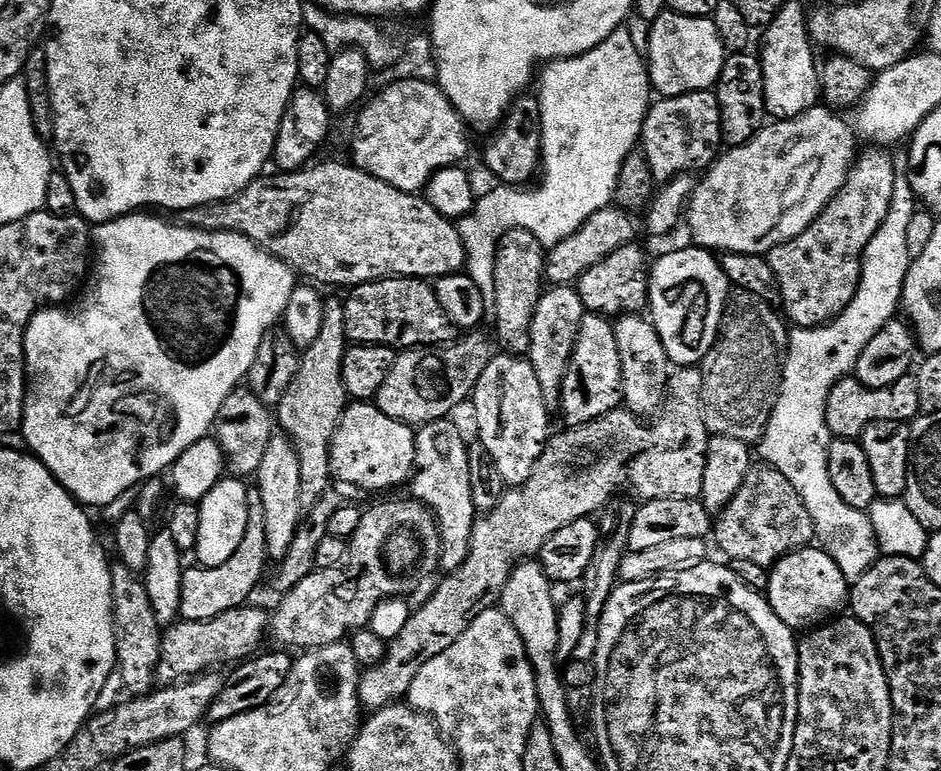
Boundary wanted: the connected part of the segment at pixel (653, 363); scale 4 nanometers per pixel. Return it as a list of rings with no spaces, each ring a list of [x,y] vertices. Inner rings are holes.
[[[628,314],[615,325],[618,350],[622,358],[622,378],[624,379],[624,399],[627,411],[637,418],[652,418],[663,408],[668,395],[670,361],[666,350],[656,333],[655,324],[636,314]]]

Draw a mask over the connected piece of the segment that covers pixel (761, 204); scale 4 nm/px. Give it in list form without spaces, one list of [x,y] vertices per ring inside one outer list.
[[[817,106],[803,112],[795,120],[769,123],[760,129],[750,143],[725,151],[707,169],[705,176],[708,177],[695,185],[692,199],[687,205],[686,224],[692,227],[692,236],[696,239],[693,241],[699,247],[720,254],[741,252],[764,256],[773,248],[803,234],[835,199],[858,160],[856,136],[840,116],[843,115],[837,114],[831,107]]]

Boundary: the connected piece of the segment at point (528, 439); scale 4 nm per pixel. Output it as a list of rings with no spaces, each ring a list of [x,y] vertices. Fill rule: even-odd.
[[[493,355],[486,370],[482,370],[482,378],[478,378],[470,404],[476,407],[476,424],[480,427],[483,451],[496,463],[505,485],[519,486],[528,483],[548,445],[550,404],[538,382],[532,361],[519,355],[501,355]]]

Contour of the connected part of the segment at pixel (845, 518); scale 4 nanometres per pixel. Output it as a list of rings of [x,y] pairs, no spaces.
[[[896,187],[890,214],[864,251],[860,289],[850,306],[829,324],[818,328],[793,327],[789,331],[780,397],[764,431],[764,438],[758,444],[758,452],[760,448],[764,455],[763,463],[786,474],[786,478],[790,478],[790,486],[798,490],[802,502],[806,502],[806,510],[810,510],[810,518],[816,523],[817,533],[828,539],[828,555],[834,558],[850,582],[860,580],[862,574],[871,570],[878,559],[878,545],[869,513],[846,506],[830,482],[828,447],[834,437],[826,422],[826,402],[832,387],[855,369],[870,338],[874,338],[874,334],[878,334],[878,330],[882,330],[882,326],[889,324],[901,311],[904,283],[913,261],[907,252],[907,230],[917,211],[918,200],[911,187]]]

